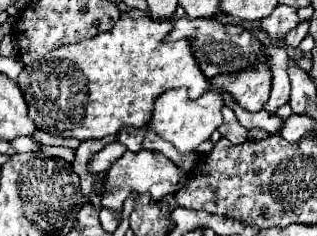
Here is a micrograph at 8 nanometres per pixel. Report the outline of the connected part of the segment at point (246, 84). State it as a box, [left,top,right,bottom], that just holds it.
[212,59,272,111]

